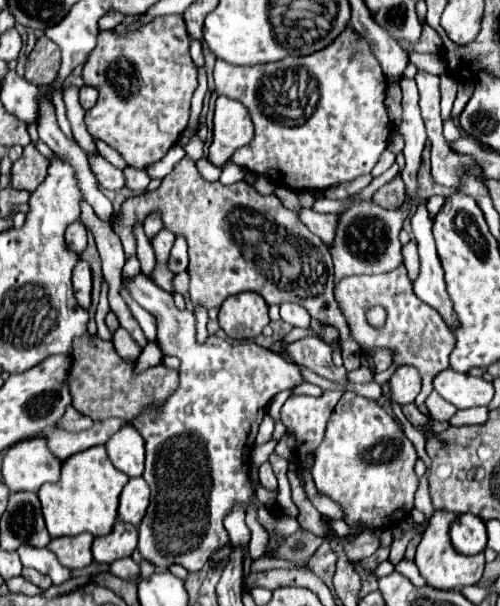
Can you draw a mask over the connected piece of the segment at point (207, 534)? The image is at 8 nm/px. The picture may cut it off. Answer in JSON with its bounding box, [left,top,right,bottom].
[121,274,305,572]

